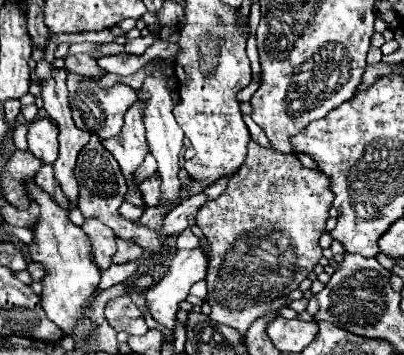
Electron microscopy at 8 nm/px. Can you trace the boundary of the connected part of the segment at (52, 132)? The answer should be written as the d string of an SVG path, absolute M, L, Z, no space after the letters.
M45 116L29 122L29 132L27 132L29 148L45 164L53 164L57 160L57 150L59 150L57 136L59 136L57 124L51 118Z

